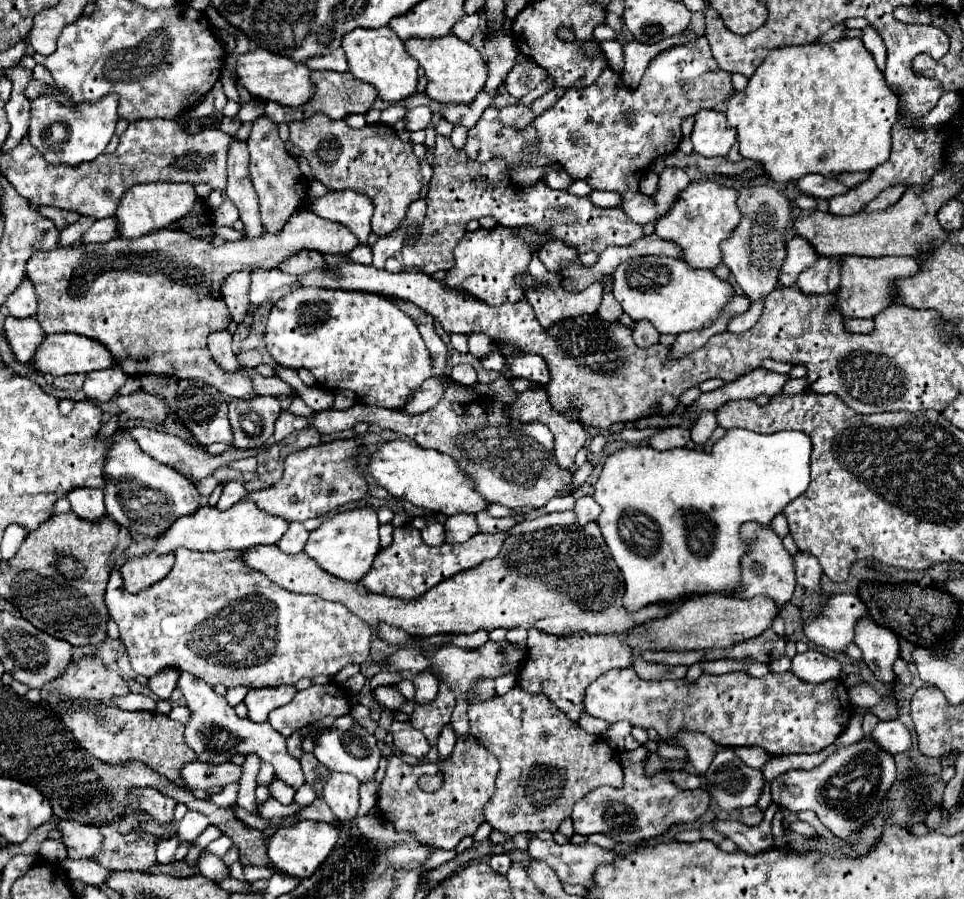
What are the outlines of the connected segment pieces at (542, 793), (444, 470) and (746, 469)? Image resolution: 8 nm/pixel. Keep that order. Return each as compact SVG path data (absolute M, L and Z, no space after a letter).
M514 686L504 696L494 696L482 702L476 702L468 708L470 734L480 740L484 748L488 748L500 760L500 772L496 778L496 792L484 808L486 822L492 824L494 830L506 834L518 832L534 832L534 830L552 830L556 832L560 822L570 818L572 806L592 792L598 786L622 786L622 766L618 754L602 742L600 736L588 734L578 728L576 722L566 718L560 708L556 708L548 696L532 694L520 686Z
M388 440L380 444L368 462L368 472L376 480L378 486L386 488L386 492L398 500L408 500L424 510L442 512L442 514L476 514L488 506L488 502L474 492L472 480L466 478L450 456L442 456L436 450L422 450L408 440Z
M732 428L726 430L726 434L712 446L710 452L702 452L702 450L690 450L690 448L674 448L674 450L654 450L652 446L626 446L622 450L612 452L604 466L602 472L596 480L596 492L594 498L596 502L602 506L602 514L598 518L598 526L602 530L602 536L608 544L608 550L614 558L614 562L618 564L618 568L624 574L624 584L626 584L626 594L624 594L624 606L628 610L638 610L646 604L654 604L654 602L666 602L666 600L678 600L682 596L688 594L730 594L734 590L734 586L740 580L740 558L744 554L742 542L738 540L738 528L742 522L754 520L760 524L770 524L772 518L784 510L784 506L788 502L792 502L798 494L802 494L810 482L810 452L812 452L812 442L810 436L804 432L776 432L770 436L764 434L756 434L750 430L740 430L740 428Z

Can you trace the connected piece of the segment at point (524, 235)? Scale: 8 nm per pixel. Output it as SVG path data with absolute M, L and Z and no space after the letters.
M502 226L496 228L478 228L474 232L466 232L464 238L454 248L456 266L448 272L448 278L444 280L446 286L462 288L470 296L484 300L486 304L506 304L506 302L518 302L524 300L524 288L518 286L518 276L528 270L528 264L532 260L532 254L542 248L546 240L552 240L554 234L550 230L538 232L532 226Z

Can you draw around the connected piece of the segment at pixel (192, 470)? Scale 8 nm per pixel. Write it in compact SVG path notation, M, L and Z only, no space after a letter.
M140 426L140 428L132 428L130 432L132 432L132 436L136 438L136 442L140 442L140 448L142 448L146 454L150 454L150 456L156 458L158 462L168 464L168 466L172 466L174 470L182 472L190 482L202 480L202 478L210 476L210 474L214 472L214 468L218 468L218 466L222 466L222 464L230 464L232 460L246 458L246 456L256 456L256 454L260 452L260 450L238 450L238 448L230 448L230 450L226 450L224 454L212 456L212 454L208 454L208 452L204 452L204 450L192 448L192 444L180 440L178 436L170 436L170 434L162 432L162 430L154 430L154 428Z

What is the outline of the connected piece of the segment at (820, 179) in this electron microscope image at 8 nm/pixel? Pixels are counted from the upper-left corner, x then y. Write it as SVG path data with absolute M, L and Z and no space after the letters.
M806 174L806 176L796 180L796 186L808 196L826 198L826 200L848 190L844 184L836 182L834 178L826 178L826 176L820 176L820 174Z

